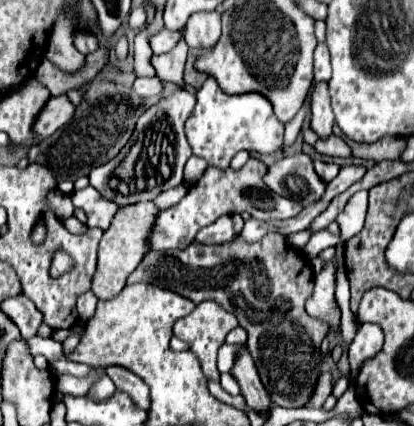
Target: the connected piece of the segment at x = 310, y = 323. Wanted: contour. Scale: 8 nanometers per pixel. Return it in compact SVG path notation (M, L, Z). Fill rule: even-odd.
M273 232L253 244L243 242L237 236L231 242L217 246L191 242L185 250L151 250L127 278L127 284L135 282L171 290L195 304L213 300L235 314L249 334L247 350L255 360L271 402L285 408L305 406L321 372L319 346L329 326L321 320L313 320L305 312L305 300L313 294L315 286L313 268L309 266L305 252L293 248L285 234Z

